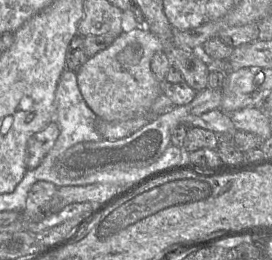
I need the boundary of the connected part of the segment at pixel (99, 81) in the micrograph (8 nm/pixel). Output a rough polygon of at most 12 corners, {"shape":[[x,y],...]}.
{"shape":[[123,32],[77,74],[95,115],[146,115],[161,94],[161,41]]}

